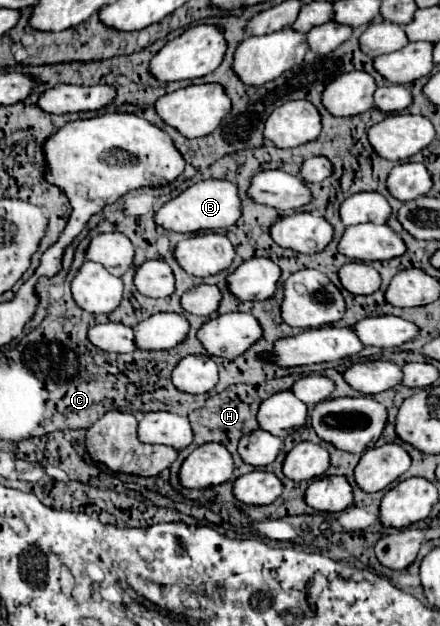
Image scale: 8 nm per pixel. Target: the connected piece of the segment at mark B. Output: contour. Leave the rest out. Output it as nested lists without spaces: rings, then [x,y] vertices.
[[[208,179],[208,181],[200,181],[188,187],[176,199],[168,201],[156,213],[156,223],[176,233],[192,233],[192,231],[202,231],[202,229],[224,229],[224,227],[234,225],[240,219],[240,211],[242,211],[242,201],[238,197],[238,187],[226,179],[220,179],[220,181]]]

